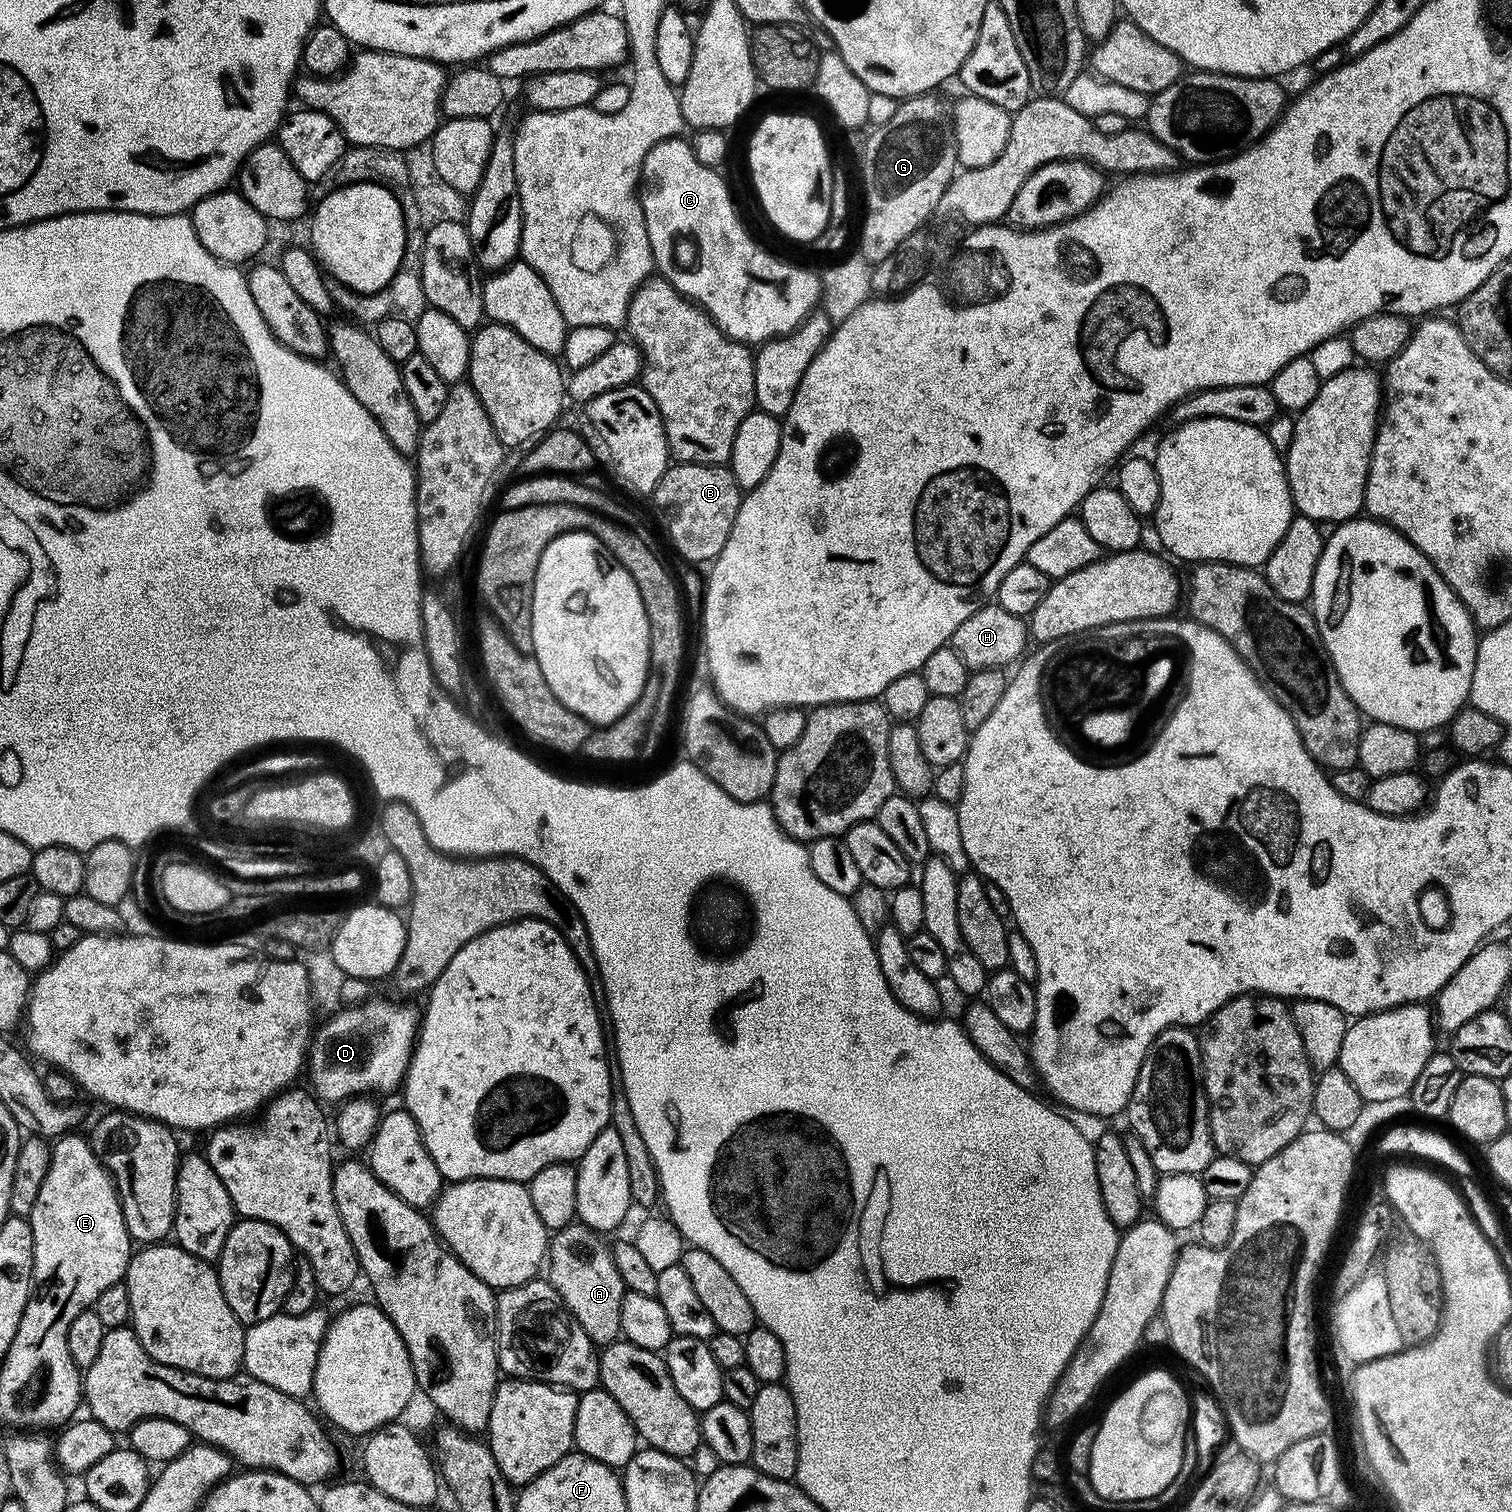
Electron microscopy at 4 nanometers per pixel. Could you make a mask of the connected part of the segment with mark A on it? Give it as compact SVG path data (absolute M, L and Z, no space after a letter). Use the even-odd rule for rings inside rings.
M579 1222L555 1229L548 1245L546 1279L571 1316L586 1330L597 1346L621 1339L622 1298L626 1291L624 1279L616 1265L611 1247L604 1245L605 1237Z

